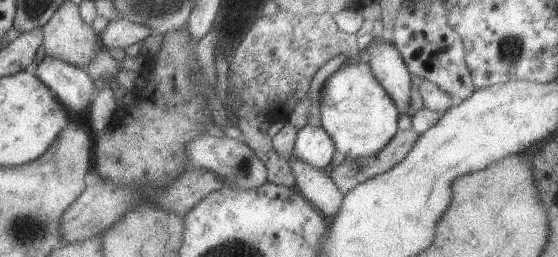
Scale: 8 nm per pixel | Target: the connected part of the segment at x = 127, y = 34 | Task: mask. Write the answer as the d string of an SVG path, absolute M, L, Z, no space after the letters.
M128 19L109 21L99 34L103 46L108 49L127 49L130 45L146 40L153 30L149 26L132 22Z

